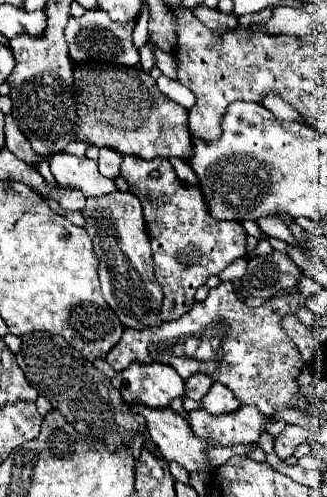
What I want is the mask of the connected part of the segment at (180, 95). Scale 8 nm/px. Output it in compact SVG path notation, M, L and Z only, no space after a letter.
M161 75L161 77L157 79L157 83L159 83L161 93L165 93L165 95L167 95L167 97L171 97L173 101L181 103L187 111L195 105L195 95L193 95L185 85L181 85L179 81L173 81L173 79L169 79L169 77Z

